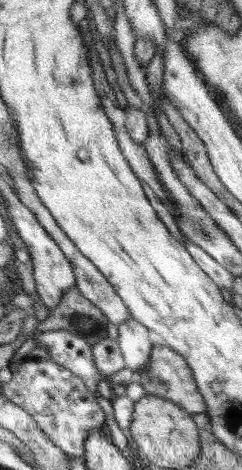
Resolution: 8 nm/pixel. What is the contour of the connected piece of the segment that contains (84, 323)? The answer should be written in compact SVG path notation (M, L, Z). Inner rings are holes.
M74 286L69 288L59 300L59 303L49 309L46 319L39 323L38 331L53 331L64 329L84 337L90 345L108 338L107 326L109 319L100 308Z

